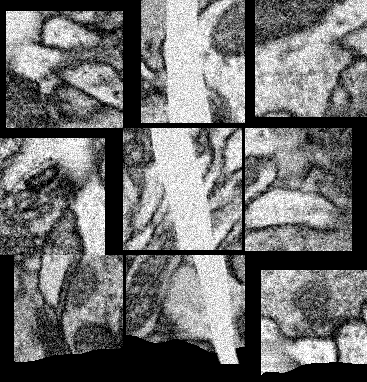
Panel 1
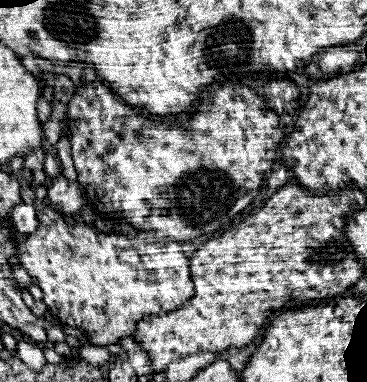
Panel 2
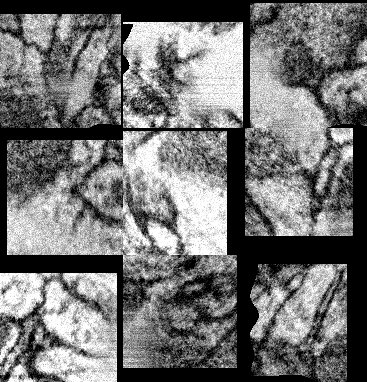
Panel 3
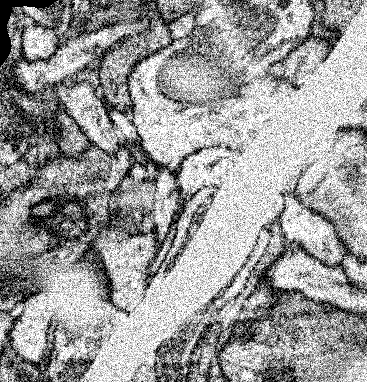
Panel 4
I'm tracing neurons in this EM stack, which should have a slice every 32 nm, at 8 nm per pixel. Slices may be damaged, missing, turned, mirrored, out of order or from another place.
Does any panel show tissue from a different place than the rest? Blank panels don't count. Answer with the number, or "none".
2

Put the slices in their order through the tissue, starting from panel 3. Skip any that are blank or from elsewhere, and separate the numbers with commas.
3, 4, 1

